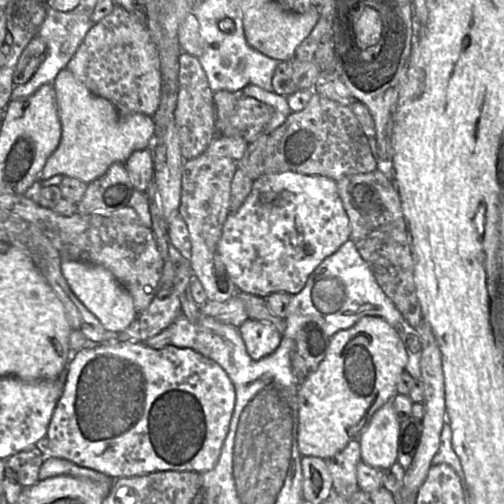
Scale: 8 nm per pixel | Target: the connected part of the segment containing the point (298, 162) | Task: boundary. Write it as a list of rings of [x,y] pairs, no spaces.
[[[313,92],[310,101],[299,112],[291,112],[285,122],[270,133],[264,157],[264,173],[287,171],[307,175],[321,175],[338,181],[346,176],[369,173],[378,169],[368,138],[349,106],[342,105],[321,94]]]

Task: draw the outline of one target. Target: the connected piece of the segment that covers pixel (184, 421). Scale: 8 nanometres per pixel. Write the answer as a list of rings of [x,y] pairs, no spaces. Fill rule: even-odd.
[[[124,341],[101,343],[92,348],[82,348],[72,355],[66,371],[62,373],[63,392],[49,422],[42,447],[47,455],[71,461],[84,468],[108,475],[113,479],[149,474],[157,471],[194,471],[200,474],[212,470],[219,459],[235,406],[234,385],[226,371],[214,360],[191,348],[172,344],[163,348],[151,348],[143,342]]]

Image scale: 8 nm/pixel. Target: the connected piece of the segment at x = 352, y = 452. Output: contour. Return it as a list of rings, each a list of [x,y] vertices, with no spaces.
[[[358,439],[351,440],[342,451],[326,460],[332,476],[333,494],[349,501],[360,489],[356,472],[356,466],[361,461]]]

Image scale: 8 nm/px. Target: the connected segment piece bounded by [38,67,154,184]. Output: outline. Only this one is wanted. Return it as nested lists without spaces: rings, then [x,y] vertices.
[[[67,67],[58,73],[53,87],[61,122],[61,139],[47,158],[38,179],[61,174],[88,184],[102,176],[113,163],[125,163],[134,151],[151,148],[154,138],[152,116],[142,113],[119,115],[109,100],[93,94]]]

